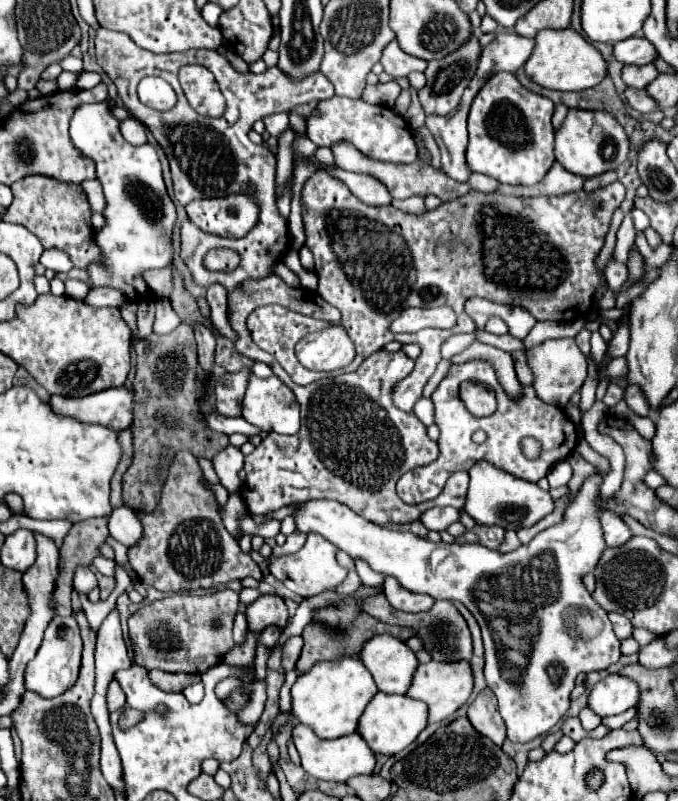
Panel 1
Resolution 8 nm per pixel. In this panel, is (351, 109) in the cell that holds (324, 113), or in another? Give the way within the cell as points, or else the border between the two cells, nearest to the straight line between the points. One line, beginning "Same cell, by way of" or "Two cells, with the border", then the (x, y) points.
Same cell, by way of (338, 113)

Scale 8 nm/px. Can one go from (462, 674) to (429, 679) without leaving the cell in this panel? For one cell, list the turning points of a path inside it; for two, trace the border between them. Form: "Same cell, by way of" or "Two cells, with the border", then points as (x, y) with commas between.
Same cell, by way of (446, 682)

